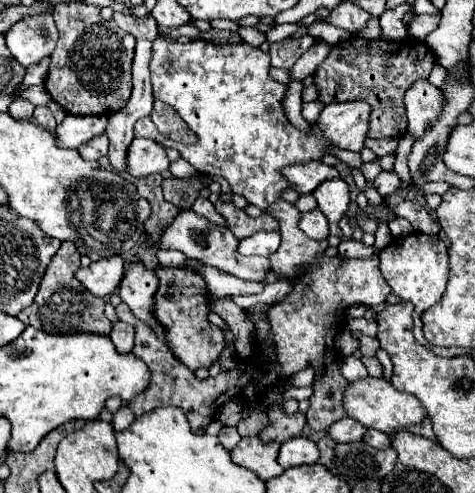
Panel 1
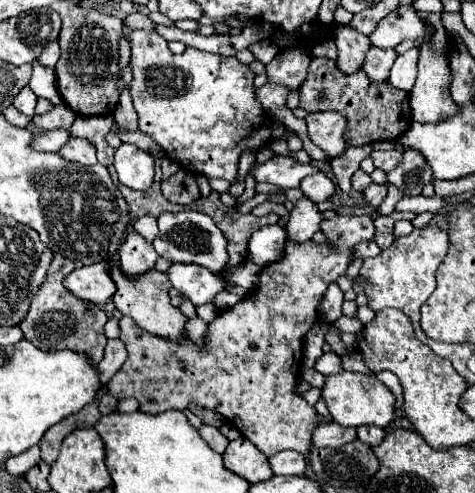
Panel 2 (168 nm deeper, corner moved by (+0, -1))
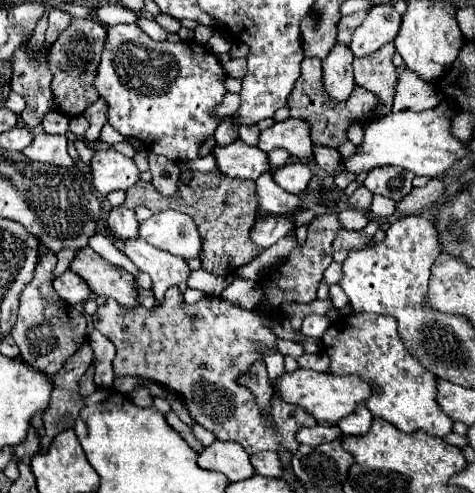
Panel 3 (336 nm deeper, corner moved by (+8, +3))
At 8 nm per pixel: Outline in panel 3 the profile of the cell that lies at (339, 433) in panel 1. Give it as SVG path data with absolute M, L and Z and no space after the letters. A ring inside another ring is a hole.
M312 426L312 428L300 428L296 432L296 440L300 444L306 444L306 446L318 446L318 444L324 444L324 442L332 442L340 436L340 428L338 426Z

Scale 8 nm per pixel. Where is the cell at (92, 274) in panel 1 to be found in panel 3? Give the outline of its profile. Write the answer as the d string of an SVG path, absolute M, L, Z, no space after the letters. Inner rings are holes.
M66 270L60 278L56 278L56 280L52 282L52 286L54 286L56 294L58 294L64 302L68 302L70 306L80 304L80 302L86 302L88 296L92 294L92 292L88 290L86 282L80 280L80 278L78 278L76 274L72 274L70 270Z

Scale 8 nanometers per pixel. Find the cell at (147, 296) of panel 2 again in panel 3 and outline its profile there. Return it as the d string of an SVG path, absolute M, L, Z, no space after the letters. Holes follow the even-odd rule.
M90 246L76 252L72 264L68 266L74 274L78 274L96 296L116 298L122 306L138 306L134 276L120 266L112 266L104 258L100 258Z

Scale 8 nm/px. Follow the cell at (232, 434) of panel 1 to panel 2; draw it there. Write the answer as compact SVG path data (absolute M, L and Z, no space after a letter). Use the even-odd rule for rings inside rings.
M202 426L200 428L200 436L208 442L208 446L212 448L212 450L216 450L216 452L224 452L226 450L226 446L228 446L228 438L218 430L218 428L214 428L214 426Z

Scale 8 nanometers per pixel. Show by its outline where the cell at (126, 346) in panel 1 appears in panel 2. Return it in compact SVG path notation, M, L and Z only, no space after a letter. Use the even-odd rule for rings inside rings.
M120 338L108 340L106 350L104 350L104 358L98 364L98 368L100 368L100 380L106 384L122 368L122 364L126 362L126 358L128 358L128 352L126 352L124 342L120 342Z

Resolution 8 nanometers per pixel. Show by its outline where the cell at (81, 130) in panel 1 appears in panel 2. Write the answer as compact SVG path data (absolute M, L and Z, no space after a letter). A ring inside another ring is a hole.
M56 128L52 132L46 132L46 130L40 130L34 134L34 150L40 150L40 152L58 152L66 142L70 140L70 130L66 128Z

